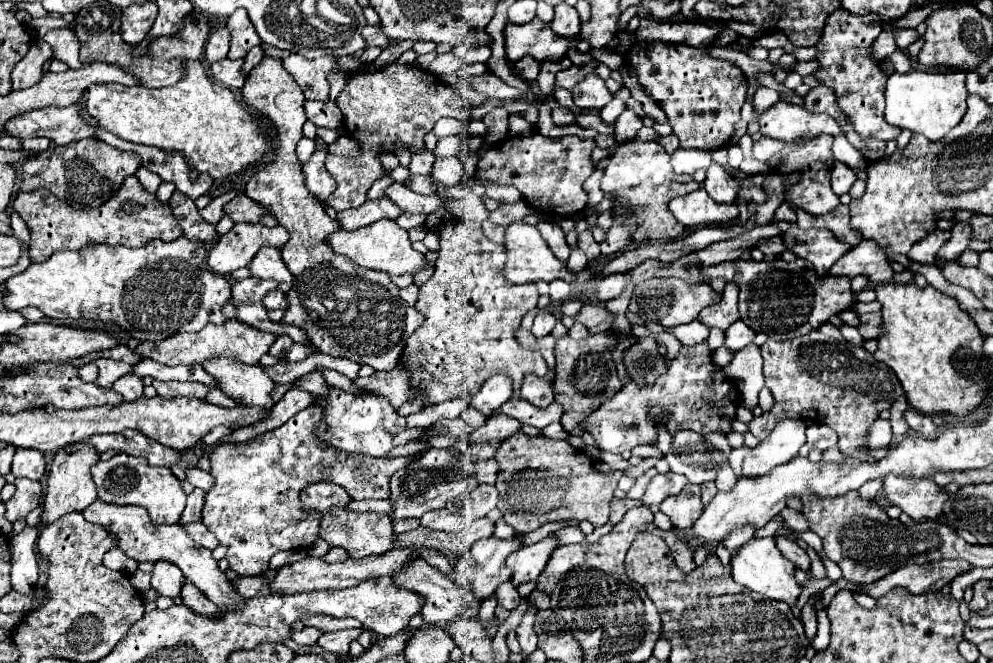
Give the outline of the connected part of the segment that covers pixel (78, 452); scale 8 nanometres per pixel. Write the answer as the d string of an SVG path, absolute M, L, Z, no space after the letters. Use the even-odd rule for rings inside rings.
M78 442L74 446L66 446L64 450L56 452L54 462L50 466L46 498L44 498L44 512L42 512L44 524L52 524L52 522L56 522L56 518L60 518L72 510L82 512L84 508L88 508L96 500L96 486L92 486L88 470L98 460L100 460L98 450L88 442Z

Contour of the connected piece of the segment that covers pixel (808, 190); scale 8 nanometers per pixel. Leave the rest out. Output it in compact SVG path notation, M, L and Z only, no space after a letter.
M820 134L816 138L812 138L806 146L802 148L796 148L796 150L790 150L786 160L780 162L776 166L776 172L778 174L790 174L791 172L800 172L801 178L798 182L794 184L786 184L784 186L784 194L786 194L786 202L794 204L794 206L800 206L802 210L810 212L810 214L828 214L832 212L840 200L836 194L832 194L832 186L830 184L830 168L835 163L836 159L834 158L833 151L833 138L828 134Z

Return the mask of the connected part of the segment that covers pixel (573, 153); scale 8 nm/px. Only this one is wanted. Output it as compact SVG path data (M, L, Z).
M538 132L532 136L510 136L504 142L478 152L482 156L476 164L476 174L482 180L516 186L522 198L536 210L546 210L556 216L574 216L582 212L588 202L588 194L582 184L594 172L594 164L590 160L594 148L594 140L578 136L564 136L558 140L546 138Z

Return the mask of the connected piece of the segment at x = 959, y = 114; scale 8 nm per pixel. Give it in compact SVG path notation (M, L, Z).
M912 70L908 74L890 74L886 82L886 122L898 128L924 134L928 140L940 140L966 114L966 74L964 72L926 72Z

